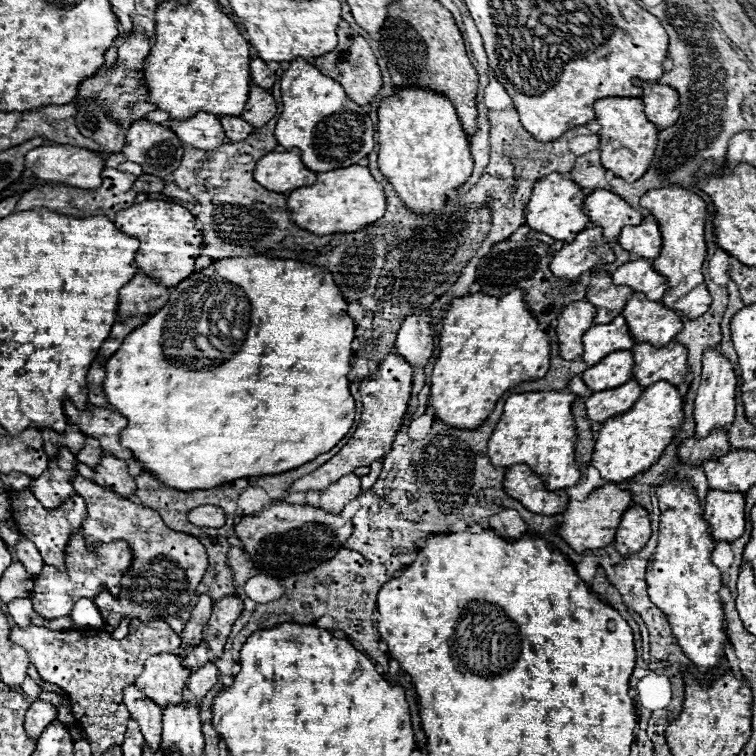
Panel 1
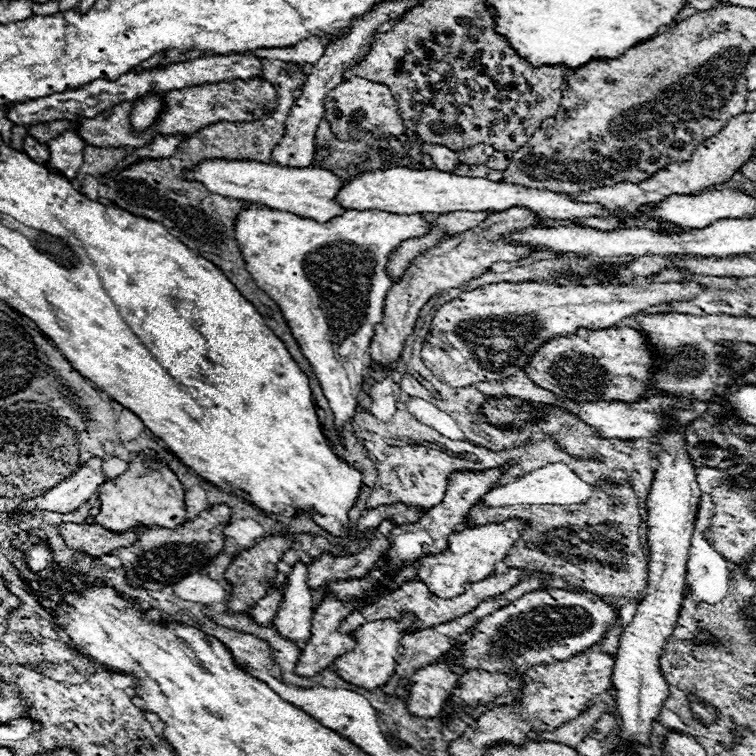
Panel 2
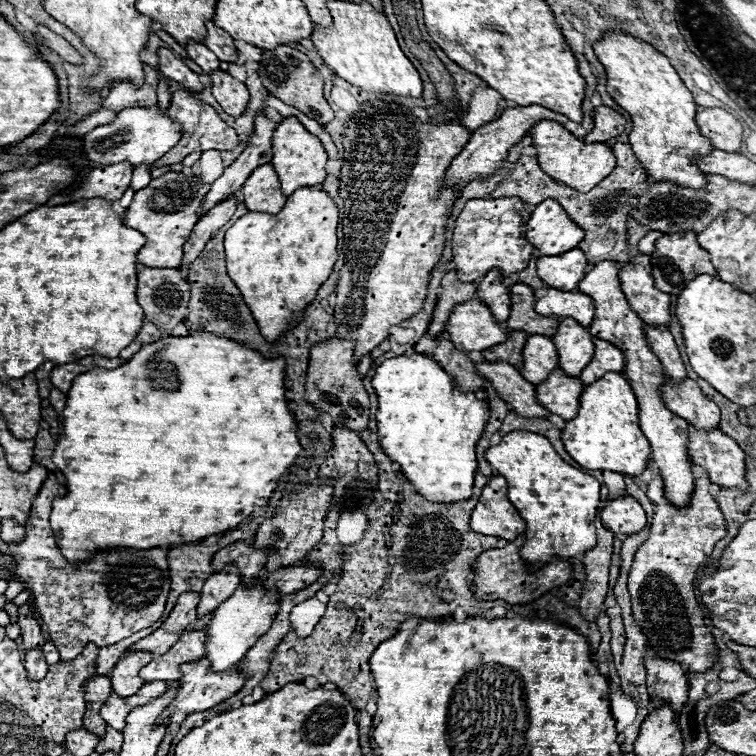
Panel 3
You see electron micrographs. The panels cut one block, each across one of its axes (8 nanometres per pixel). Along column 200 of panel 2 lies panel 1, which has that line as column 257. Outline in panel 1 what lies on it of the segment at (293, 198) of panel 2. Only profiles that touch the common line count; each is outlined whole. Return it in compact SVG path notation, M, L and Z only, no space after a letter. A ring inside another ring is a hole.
M284 150L262 156L254 168L254 180L270 192L286 194L296 188L312 186L316 182L316 172L302 164L298 150Z

